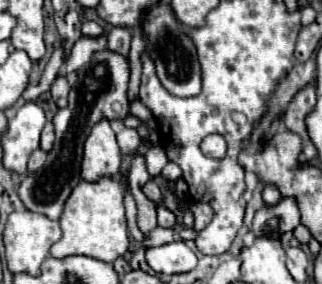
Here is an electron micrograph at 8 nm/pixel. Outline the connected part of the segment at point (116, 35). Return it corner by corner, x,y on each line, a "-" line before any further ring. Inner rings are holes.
113,27
107,35
109,39
109,49
127,57
129,55
129,45
131,45
131,31
125,27

